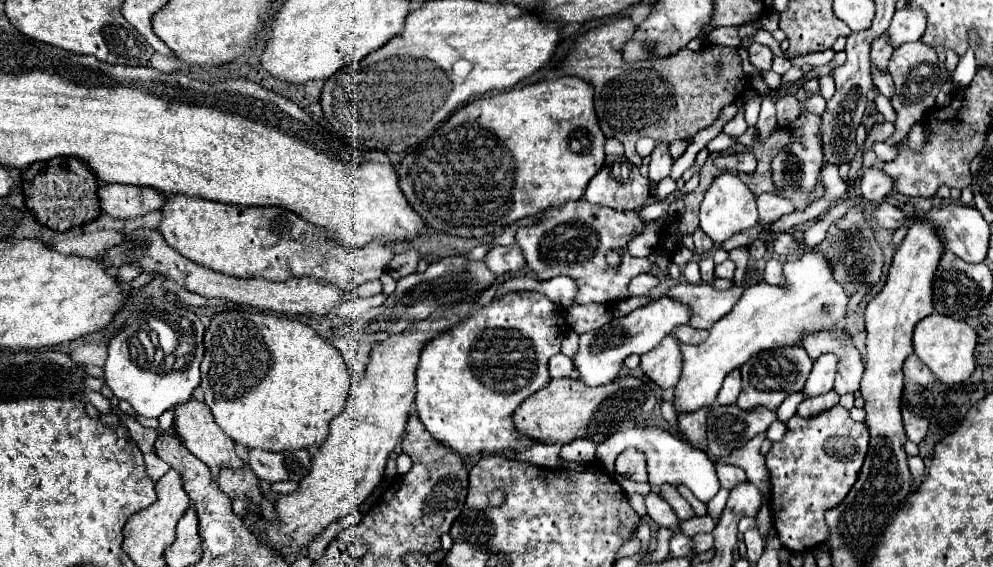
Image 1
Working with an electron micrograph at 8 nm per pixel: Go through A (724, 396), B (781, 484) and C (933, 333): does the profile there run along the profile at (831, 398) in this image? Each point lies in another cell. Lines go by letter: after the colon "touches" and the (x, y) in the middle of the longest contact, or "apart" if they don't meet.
A: apart
B: touches (816, 413)
C: apart

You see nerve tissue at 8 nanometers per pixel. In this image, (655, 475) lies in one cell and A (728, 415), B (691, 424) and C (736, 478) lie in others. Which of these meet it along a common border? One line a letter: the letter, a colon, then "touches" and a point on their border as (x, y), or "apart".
A: touches (709, 457)
B: touches (690, 443)
C: touches (717, 475)

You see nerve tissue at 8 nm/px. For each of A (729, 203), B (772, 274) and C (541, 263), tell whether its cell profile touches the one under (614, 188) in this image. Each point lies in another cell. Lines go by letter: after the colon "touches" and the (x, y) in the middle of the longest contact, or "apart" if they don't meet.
A: apart
B: apart
C: touches (609, 207)

